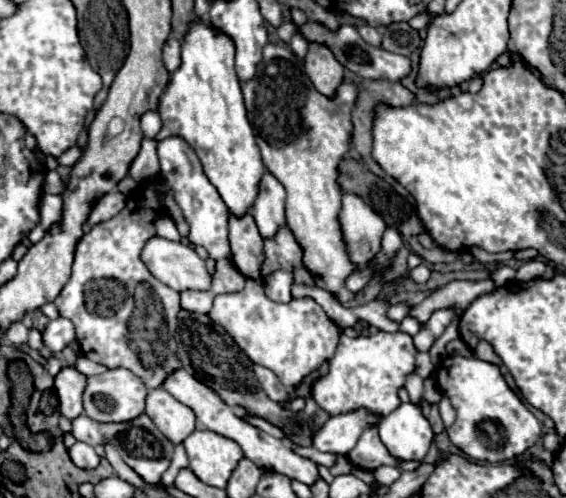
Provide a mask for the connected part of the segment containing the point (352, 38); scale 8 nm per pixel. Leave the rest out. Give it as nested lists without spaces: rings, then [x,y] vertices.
[[[306,21],[304,25],[296,25],[294,23],[294,29],[308,41],[308,43],[318,43],[318,45],[324,45],[328,47],[334,57],[348,69],[352,71],[354,75],[358,77],[364,77],[364,79],[386,79],[386,81],[400,81],[402,77],[406,77],[410,73],[410,59],[408,57],[402,57],[402,55],[396,55],[396,53],[390,53],[382,47],[372,47],[368,45],[360,35],[358,35],[358,29],[352,27],[352,25],[340,25],[336,31],[330,31],[326,25],[322,23],[316,23],[316,21]]]

